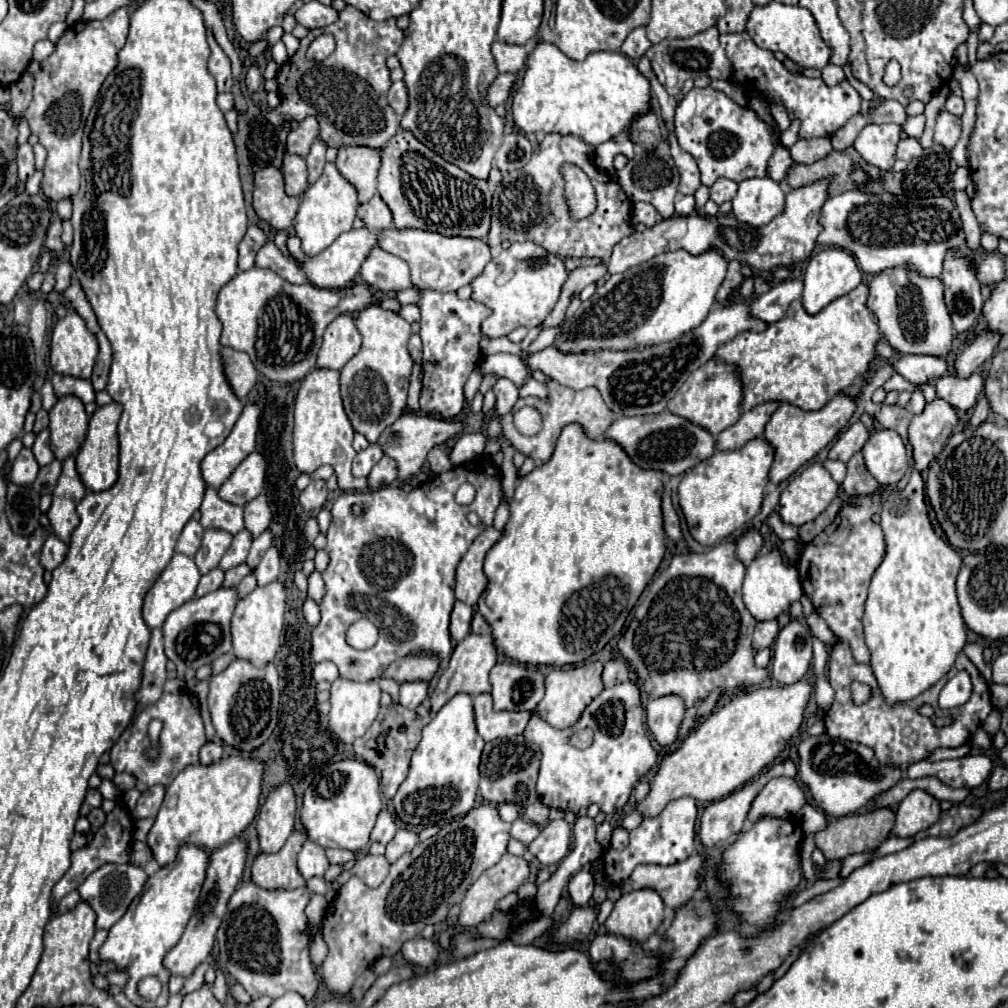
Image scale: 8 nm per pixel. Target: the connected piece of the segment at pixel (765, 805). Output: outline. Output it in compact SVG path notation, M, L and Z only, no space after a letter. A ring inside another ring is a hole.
M772 778L752 802L750 822L762 818L792 818L806 804L806 792L794 778Z

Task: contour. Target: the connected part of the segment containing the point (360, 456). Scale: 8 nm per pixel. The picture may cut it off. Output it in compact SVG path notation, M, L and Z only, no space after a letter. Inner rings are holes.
M378 442L370 444L366 450L362 450L362 452L358 452L358 454L356 454L354 464L352 464L352 474L354 474L356 478L368 476L368 474L370 474L370 470L374 468L374 464L376 464L382 456L384 456L384 452L382 452L380 444L378 444Z

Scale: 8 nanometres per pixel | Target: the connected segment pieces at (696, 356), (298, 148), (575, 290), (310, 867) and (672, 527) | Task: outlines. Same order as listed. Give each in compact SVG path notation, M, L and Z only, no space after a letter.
M738 302L726 308L710 310L698 328L682 334L680 338L654 344L644 350L596 350L572 354L562 352L556 346L546 346L540 352L522 356L522 360L530 370L542 370L546 376L558 380L568 388L580 390L586 386L596 386L602 392L608 408L612 408L618 418L656 414L666 408L668 400L678 392L684 380L706 360L710 360L720 346L728 344L742 332L762 332L764 328L768 328L768 324L752 316L746 302Z
M314 116L304 118L300 126L288 134L288 152L306 158L312 142L318 138L318 132L320 132L318 120Z
M596 264L596 266L582 266L582 268L576 268L570 272L566 284L562 286L562 294L554 306L554 310L548 314L548 318L544 320L544 328L550 328L550 326L556 326L564 320L564 312L570 304L570 300L574 296L578 296L588 284L594 284L596 280L600 280L602 276L606 274L606 266L604 264Z
M306 840L300 854L298 854L298 870L308 880L312 876L324 876L328 870L328 858L324 854L324 848L318 846L312 840Z
M664 494L662 500L662 512L664 512L664 530L672 540L682 540L682 530L680 530L680 518L672 506L672 500L668 494Z

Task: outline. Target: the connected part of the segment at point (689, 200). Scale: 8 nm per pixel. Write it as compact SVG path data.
M678 196L676 200L676 214L680 216L690 216L696 208L694 208L694 196Z

